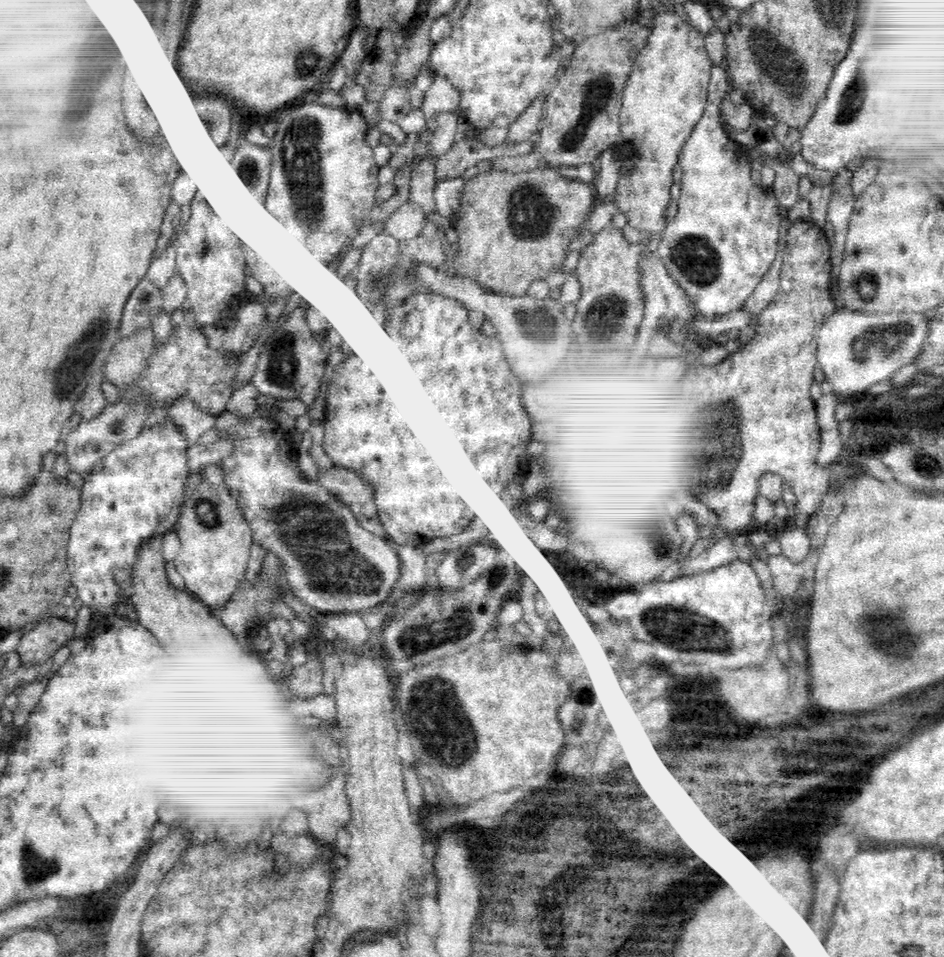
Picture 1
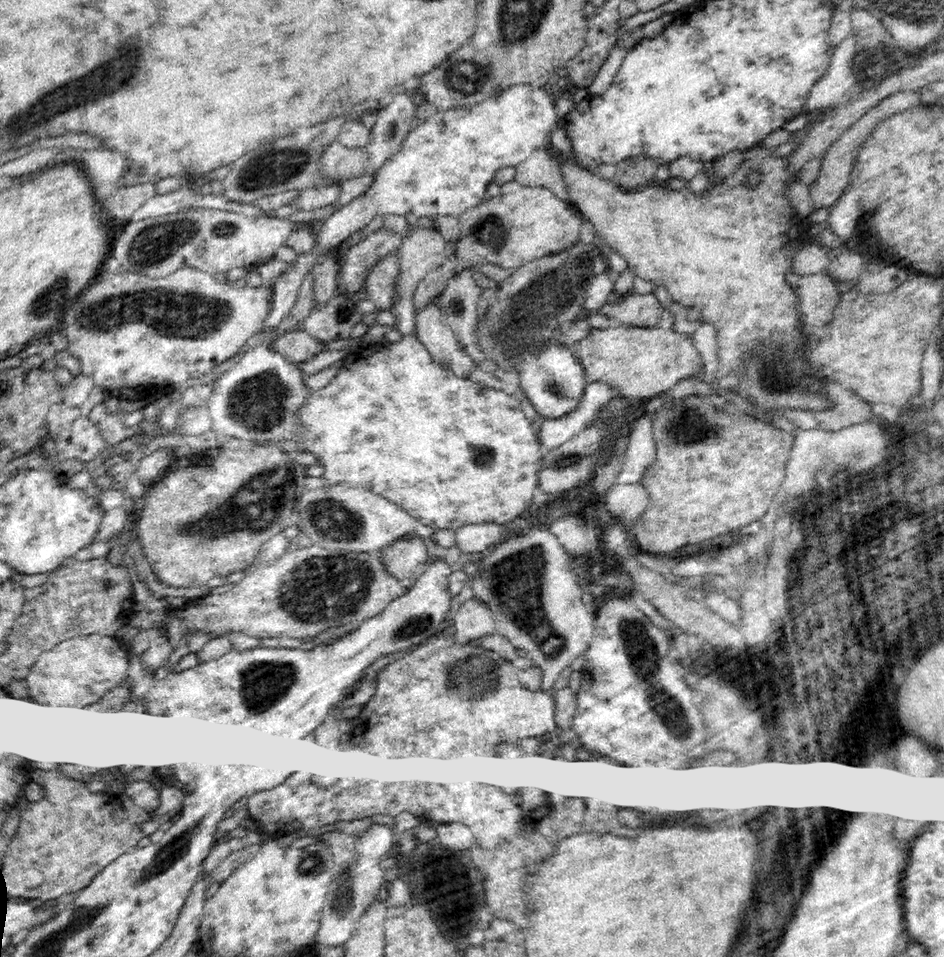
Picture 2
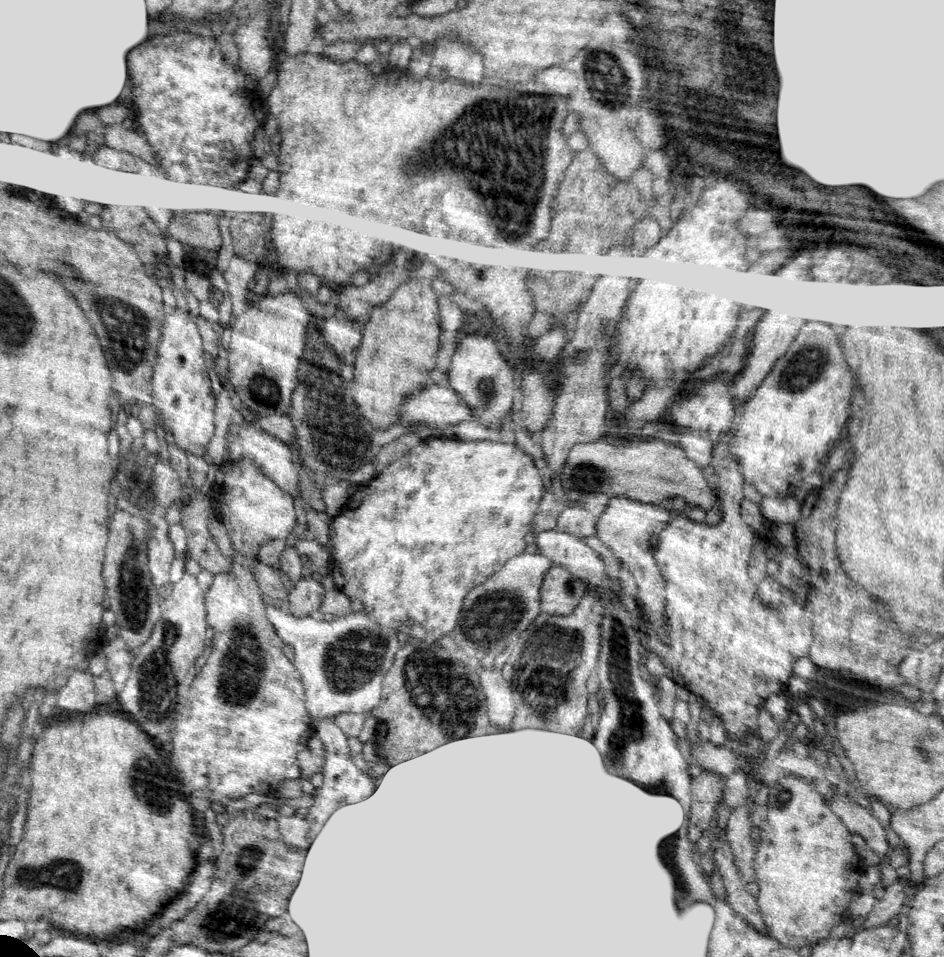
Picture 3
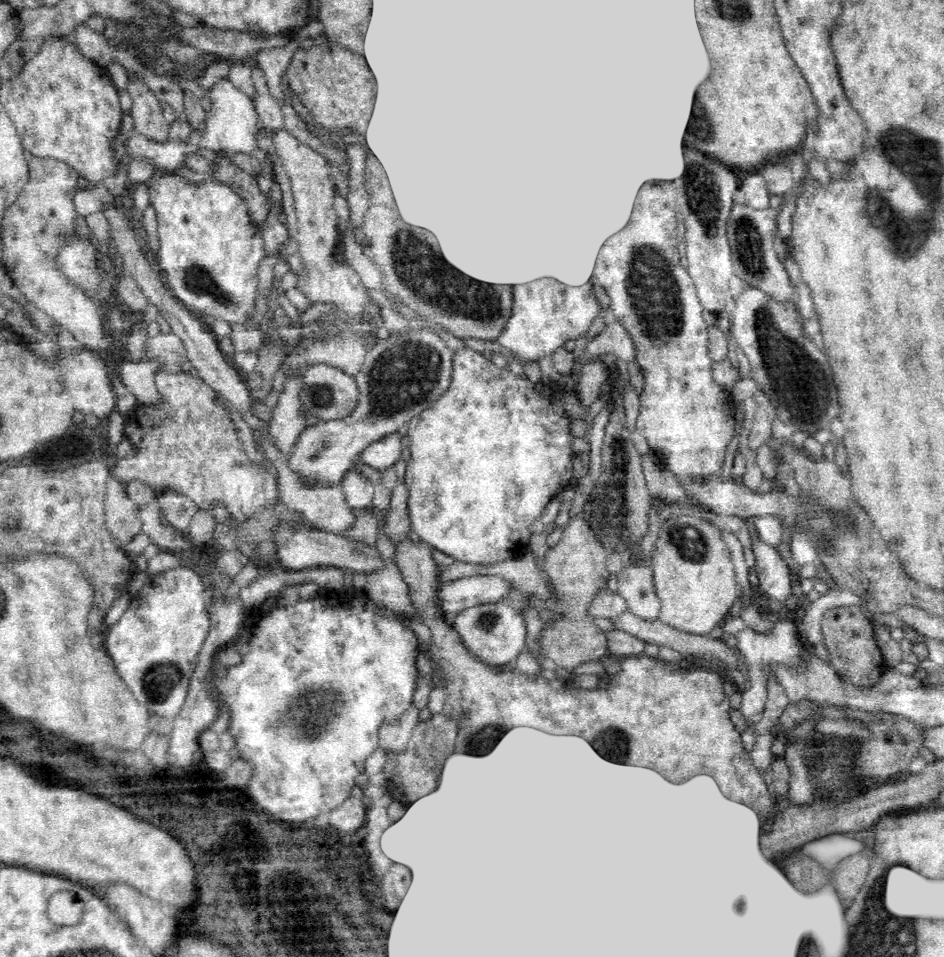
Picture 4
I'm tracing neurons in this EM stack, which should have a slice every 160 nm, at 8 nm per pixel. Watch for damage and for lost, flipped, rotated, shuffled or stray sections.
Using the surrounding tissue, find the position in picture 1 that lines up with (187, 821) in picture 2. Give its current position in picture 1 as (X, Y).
(795, 168)

